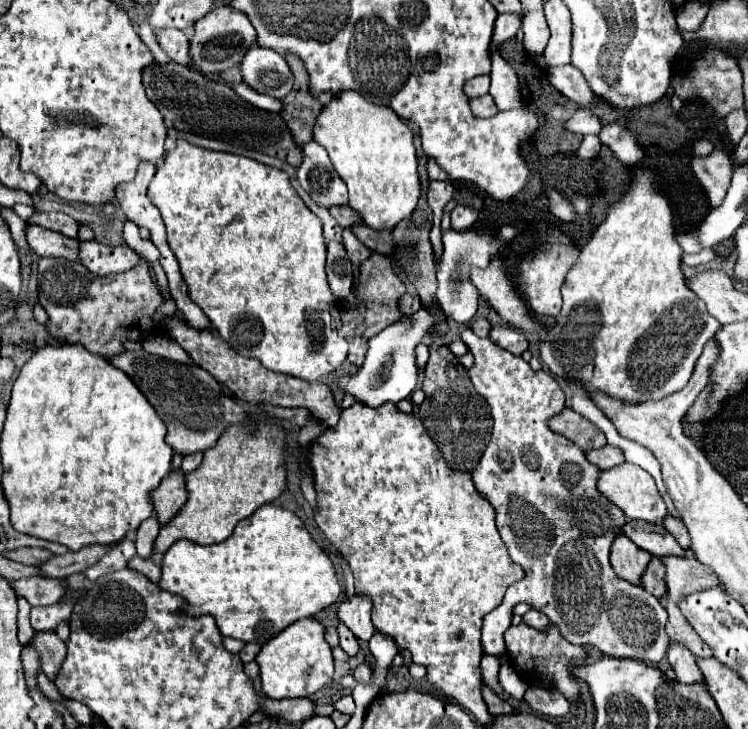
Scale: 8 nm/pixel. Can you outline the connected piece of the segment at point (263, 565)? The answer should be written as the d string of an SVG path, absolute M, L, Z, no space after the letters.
M274 504L260 506L250 518L242 520L234 534L224 542L202 546L184 538L172 544L164 554L160 568L160 588L184 598L184 610L190 612L190 616L212 614L222 636L256 644L266 644L296 620L310 618L332 606L342 592L336 568L328 554L312 540L304 522L294 512Z

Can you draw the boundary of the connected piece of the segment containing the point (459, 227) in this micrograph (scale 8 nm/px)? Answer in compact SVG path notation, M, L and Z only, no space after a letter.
M456 206L450 214L450 220L452 220L452 228L456 232L466 232L466 228L472 226L472 220L474 220L474 210L466 208L466 206Z

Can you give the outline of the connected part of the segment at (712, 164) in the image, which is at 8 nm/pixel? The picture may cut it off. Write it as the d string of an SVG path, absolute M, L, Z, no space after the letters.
M714 148L714 152L708 158L704 158L704 160L694 158L692 170L694 170L696 178L700 180L700 184L704 186L704 190L710 198L710 204L714 208L718 208L726 196L726 190L728 190L730 178L732 178L730 154L724 148Z

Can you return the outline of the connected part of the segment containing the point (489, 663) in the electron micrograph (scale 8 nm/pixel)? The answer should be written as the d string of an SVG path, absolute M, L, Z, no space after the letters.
M484 656L482 658L482 674L484 674L484 684L488 688L492 688L496 694L504 692L502 690L502 684L498 680L498 670L500 670L500 660L498 658L492 658L492 656Z

